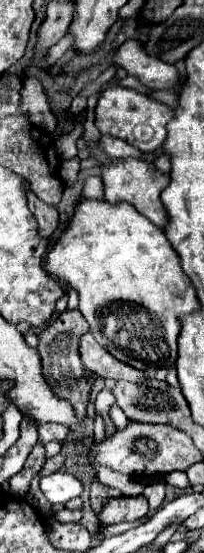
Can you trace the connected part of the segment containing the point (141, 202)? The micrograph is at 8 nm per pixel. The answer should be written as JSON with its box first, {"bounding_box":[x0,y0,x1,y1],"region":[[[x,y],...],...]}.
{"bounding_box":[101,159,171,229],"region":[[[119,159],[119,161],[111,161],[109,165],[105,165],[101,169],[101,177],[103,177],[103,183],[105,183],[105,199],[109,203],[127,201],[141,215],[151,219],[157,227],[165,229],[167,211],[165,211],[159,195],[169,185],[171,177],[167,173],[161,173],[153,163],[147,163],[147,161],[141,161],[141,159]]]}

